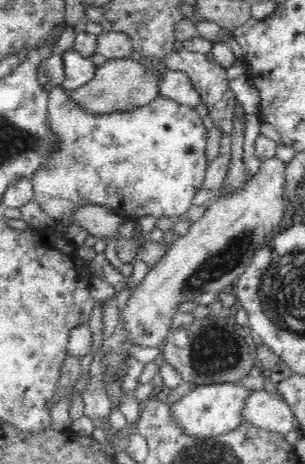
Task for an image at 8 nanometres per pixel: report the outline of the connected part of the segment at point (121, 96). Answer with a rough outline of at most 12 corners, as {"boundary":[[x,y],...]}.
{"boundary":[[131,57],[106,60],[91,83],[67,91],[93,114],[145,106],[165,74]]}

